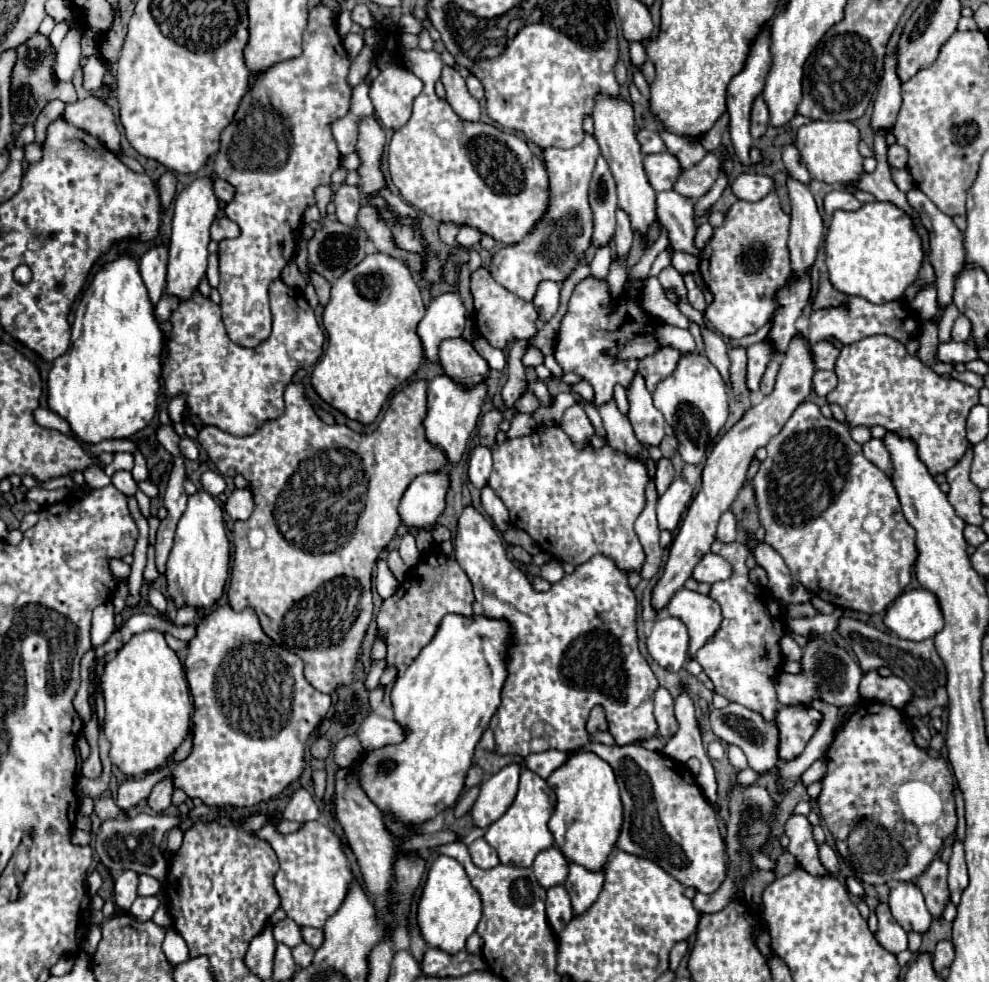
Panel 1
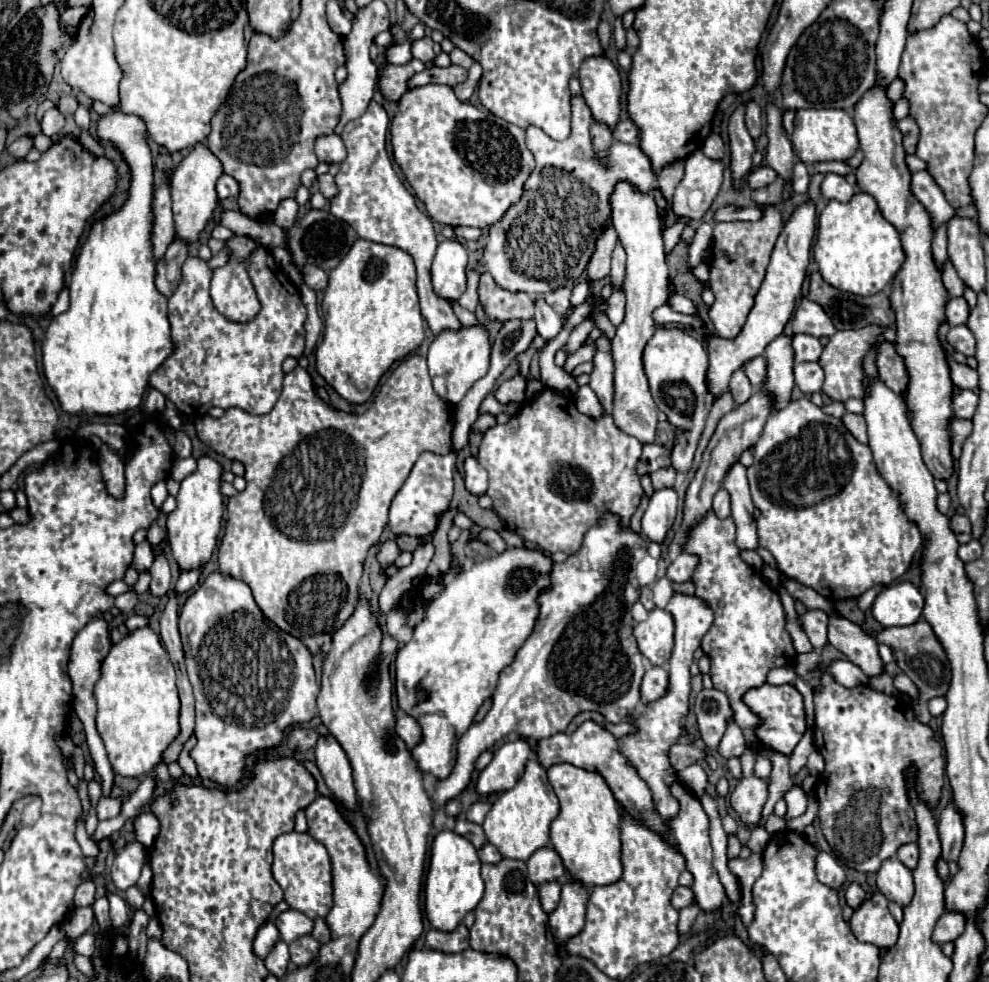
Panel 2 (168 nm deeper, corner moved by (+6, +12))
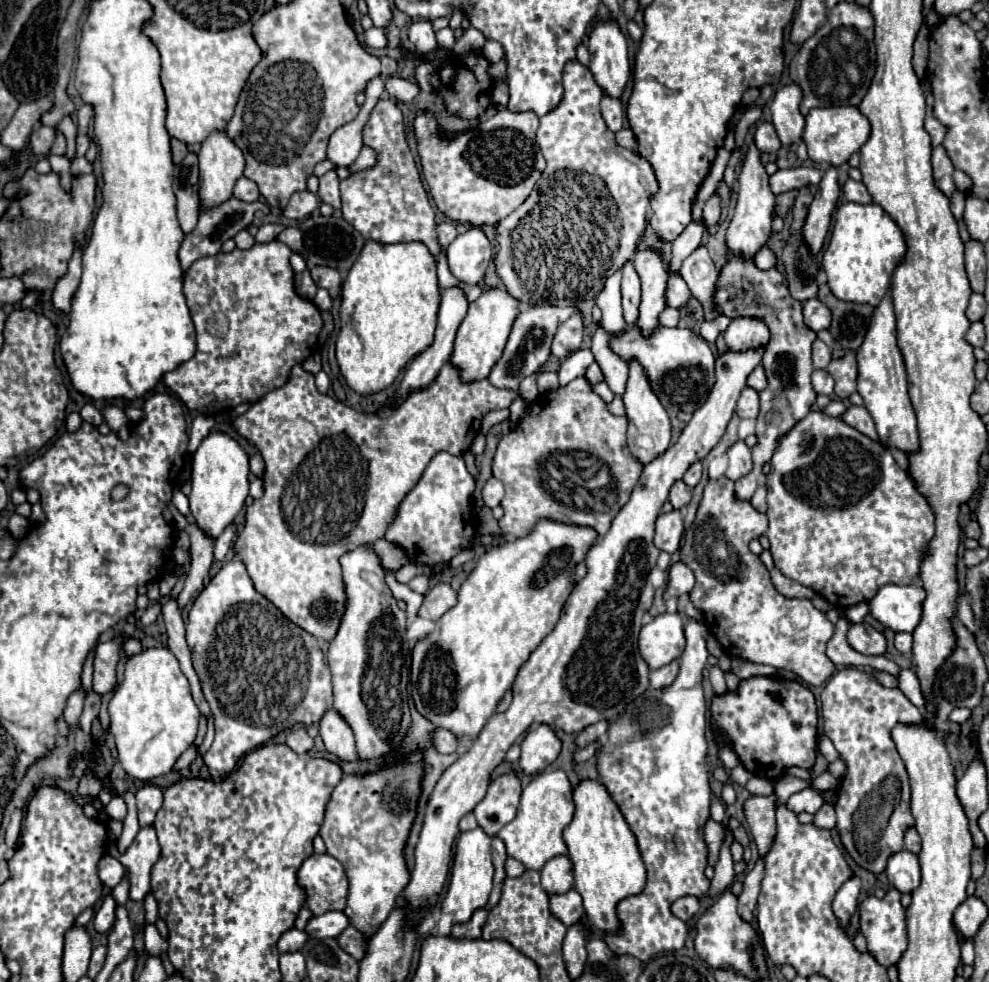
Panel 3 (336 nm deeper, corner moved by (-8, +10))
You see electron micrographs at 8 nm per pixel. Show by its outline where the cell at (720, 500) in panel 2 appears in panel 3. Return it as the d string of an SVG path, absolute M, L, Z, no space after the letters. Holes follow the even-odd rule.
M750 144L742 172L738 176L738 202L734 208L734 216L726 230L726 248L728 248L728 262L720 270L718 282L716 282L716 294L714 294L714 312L726 314L728 318L756 318L766 322L770 330L770 342L766 346L766 352L762 356L762 366L768 378L768 386L758 392L760 396L760 414L756 420L756 446L752 448L752 462L754 468L744 478L736 480L736 496L742 500L750 500L758 480L762 476L762 466L770 462L774 450L778 448L780 438L792 430L806 414L810 412L816 392L810 384L812 376L812 360L810 360L810 348L816 340L816 334L804 324L802 320L802 304L792 300L792 296L786 290L784 276L776 270L760 270L754 264L756 252L766 244L770 236L772 216L774 216L774 194L768 186L768 174L764 166L760 164L760 152L756 150L756 144ZM750 274L772 274L768 276L768 282L752 282Z

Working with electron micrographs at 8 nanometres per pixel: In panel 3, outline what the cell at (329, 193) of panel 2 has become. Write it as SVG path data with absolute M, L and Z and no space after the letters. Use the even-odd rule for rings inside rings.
M330 170L330 172L326 172L324 176L320 176L318 180L320 180L318 198L338 210L338 208L340 208L340 180L338 180L336 172Z

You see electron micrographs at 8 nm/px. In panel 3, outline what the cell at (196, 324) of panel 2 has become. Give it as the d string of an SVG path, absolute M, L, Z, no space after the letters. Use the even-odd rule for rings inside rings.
M280 240L254 244L248 250L218 252L196 260L184 278L186 302L196 326L198 350L194 358L166 372L166 386L190 408L206 416L216 416L242 402L258 402L270 390L284 386L296 362L304 362L316 348L322 330L320 310L302 300L294 290L294 270L290 266L292 250Z

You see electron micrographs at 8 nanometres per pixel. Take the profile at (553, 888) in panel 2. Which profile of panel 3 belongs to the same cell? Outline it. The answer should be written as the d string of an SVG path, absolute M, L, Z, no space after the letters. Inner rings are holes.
M568 890L564 894L550 896L550 912L568 928L578 924L584 918L584 906L580 894L576 890Z

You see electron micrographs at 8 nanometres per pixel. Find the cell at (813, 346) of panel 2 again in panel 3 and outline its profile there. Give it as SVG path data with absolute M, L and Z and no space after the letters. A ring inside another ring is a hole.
M816 338L816 342L812 344L812 362L814 362L814 368L826 368L832 360L832 354L830 354L830 348Z

